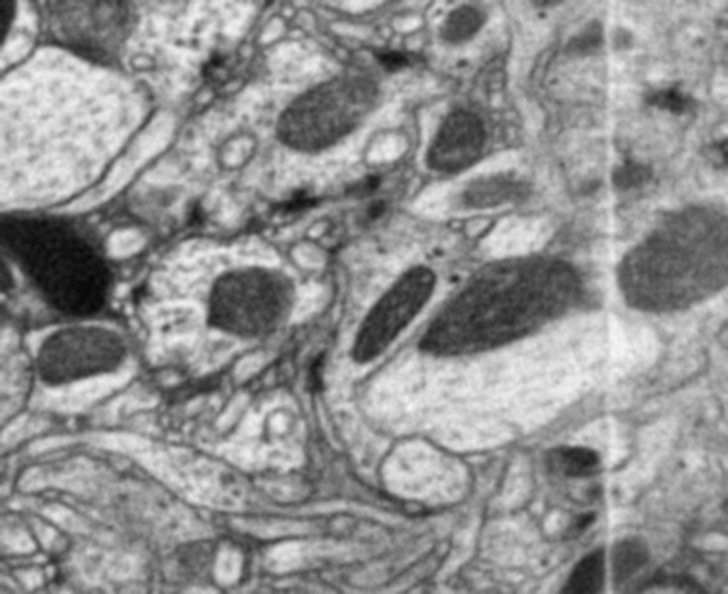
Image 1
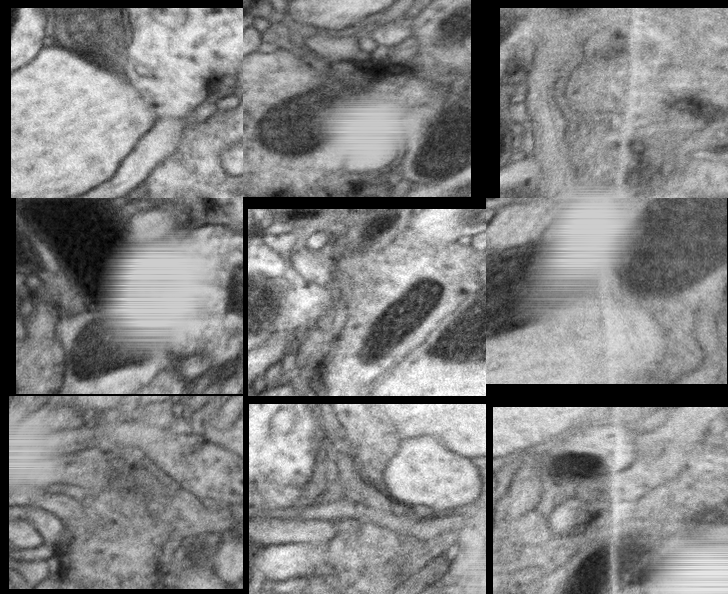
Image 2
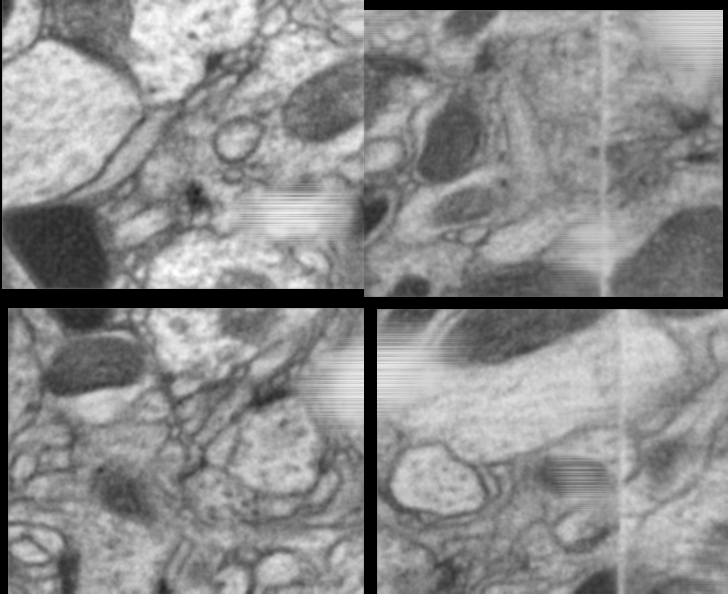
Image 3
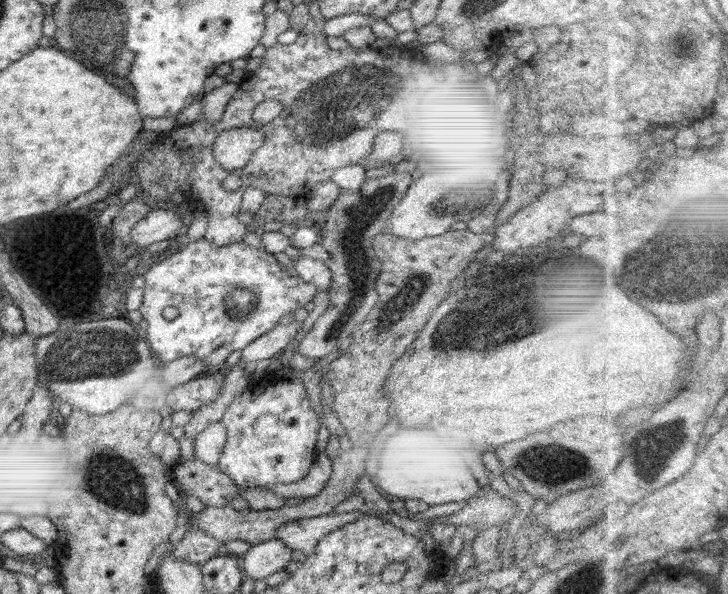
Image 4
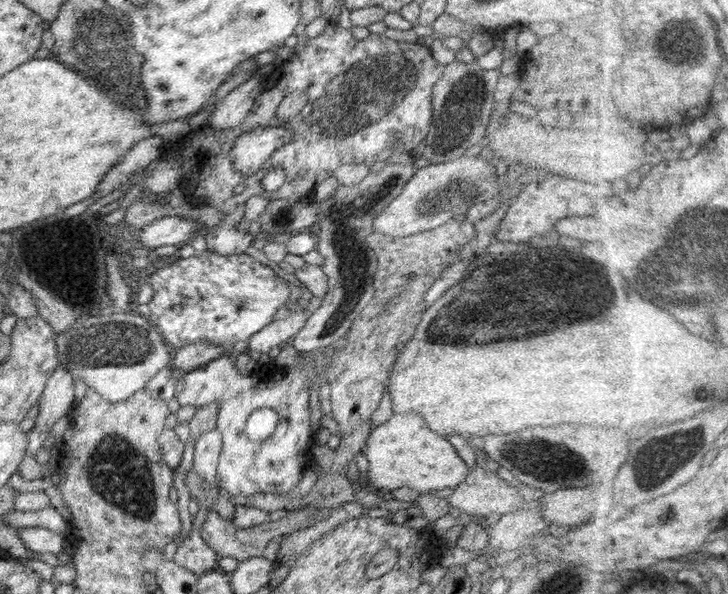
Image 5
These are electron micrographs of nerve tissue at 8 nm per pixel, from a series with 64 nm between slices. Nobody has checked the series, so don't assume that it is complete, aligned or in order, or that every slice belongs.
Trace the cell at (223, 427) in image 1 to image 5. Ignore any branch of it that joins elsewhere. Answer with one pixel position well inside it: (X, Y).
(207, 452)

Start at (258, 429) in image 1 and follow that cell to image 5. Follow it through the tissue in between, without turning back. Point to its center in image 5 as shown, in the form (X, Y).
(281, 463)

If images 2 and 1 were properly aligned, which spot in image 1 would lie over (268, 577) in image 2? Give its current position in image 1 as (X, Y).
(264, 573)

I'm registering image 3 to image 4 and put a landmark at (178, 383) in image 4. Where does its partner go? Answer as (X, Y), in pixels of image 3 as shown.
(186, 394)

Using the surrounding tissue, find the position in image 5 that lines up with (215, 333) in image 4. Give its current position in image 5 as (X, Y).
(219, 328)

